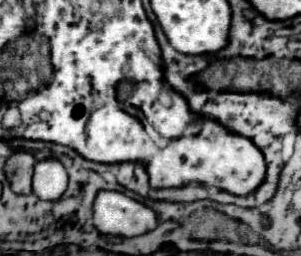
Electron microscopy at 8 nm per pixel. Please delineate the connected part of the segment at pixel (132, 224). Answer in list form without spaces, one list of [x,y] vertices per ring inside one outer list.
[[[101,190],[93,202],[93,224],[107,236],[141,236],[157,226],[153,210],[121,192]]]

